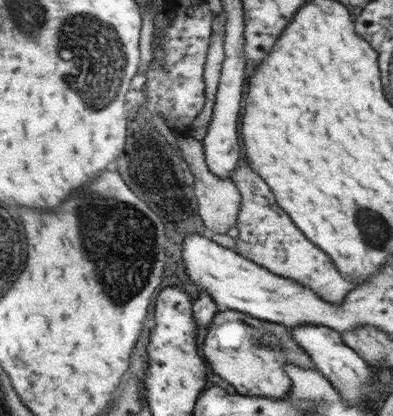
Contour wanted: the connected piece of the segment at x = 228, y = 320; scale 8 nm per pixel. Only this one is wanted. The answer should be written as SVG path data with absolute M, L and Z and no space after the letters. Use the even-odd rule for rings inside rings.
M226 310L213 316L203 342L203 358L241 395L253 396L253 374L285 374L284 364L315 367L310 356L293 340L291 327L263 321L243 312Z

